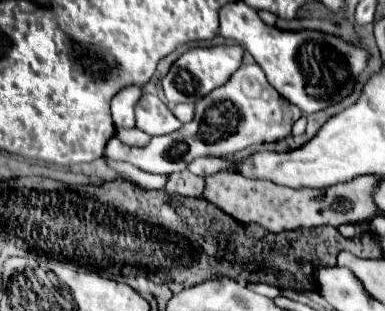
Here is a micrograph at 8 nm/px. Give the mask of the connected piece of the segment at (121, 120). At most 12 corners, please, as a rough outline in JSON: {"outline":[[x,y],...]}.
{"outline":[[126,87],[112,99],[116,127],[135,126],[138,87]]}

